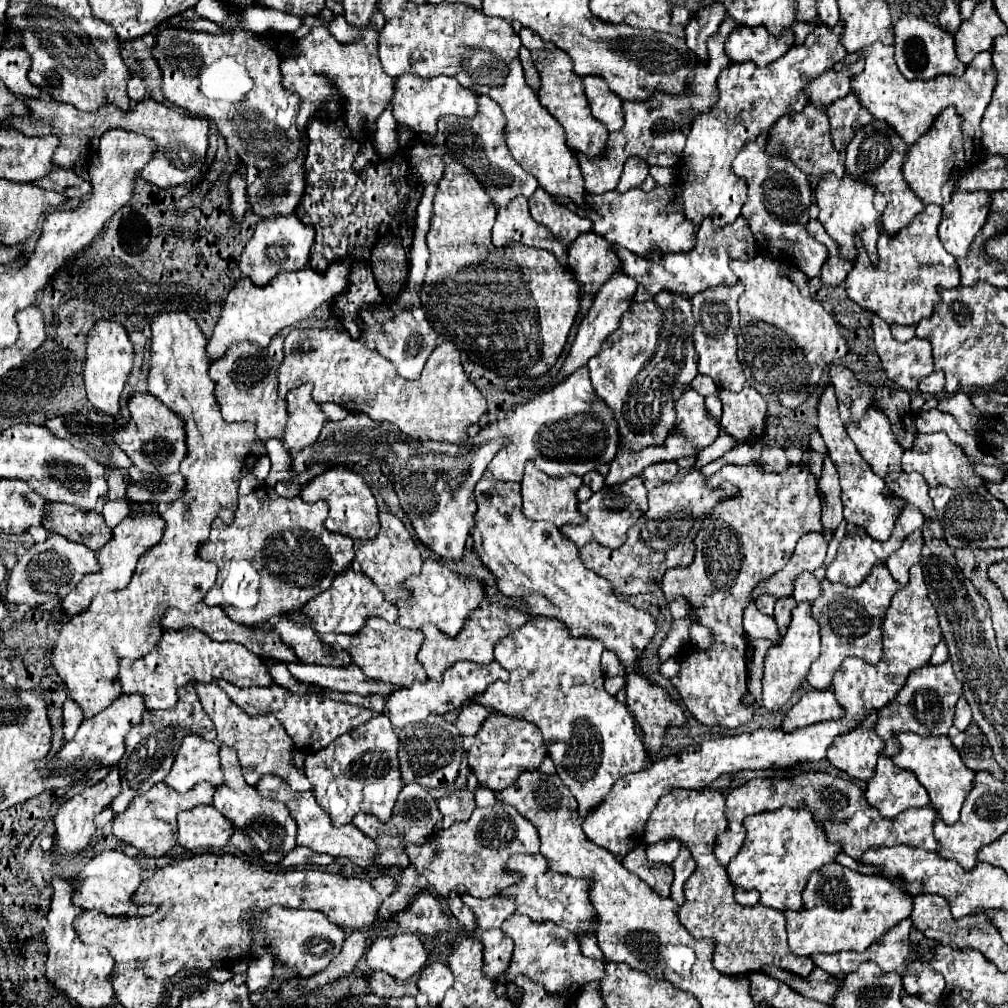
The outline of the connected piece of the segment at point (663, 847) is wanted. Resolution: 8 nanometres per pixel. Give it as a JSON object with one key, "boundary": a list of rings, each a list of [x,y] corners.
{"boundary":[[[664,840],[664,842],[658,842],[658,844],[646,846],[648,860],[660,862],[660,864],[670,864],[678,856],[678,852],[680,852],[678,840]]]}

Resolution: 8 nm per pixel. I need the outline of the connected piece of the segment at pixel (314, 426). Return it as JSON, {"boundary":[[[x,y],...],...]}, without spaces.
{"boundary":[[[302,384],[290,390],[286,396],[290,412],[290,420],[282,436],[282,444],[286,444],[286,450],[302,450],[308,444],[316,442],[324,422],[328,420],[326,414],[320,410],[320,404],[310,398],[310,392],[312,384]]]}

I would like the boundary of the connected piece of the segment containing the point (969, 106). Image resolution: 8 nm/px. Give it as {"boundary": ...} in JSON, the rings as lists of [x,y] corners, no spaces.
{"boundary":[[[872,44],[870,48],[864,48],[860,54],[848,54],[842,62],[834,66],[844,68],[846,64],[852,64],[854,60],[864,58],[866,66],[864,72],[854,76],[852,80],[852,92],[858,96],[860,104],[878,120],[886,120],[906,144],[914,144],[934,122],[934,118],[942,112],[946,106],[956,106],[958,114],[962,116],[962,132],[964,132],[964,151],[966,164],[976,165],[982,160],[983,153],[980,144],[980,120],[990,104],[990,96],[994,90],[994,64],[990,52],[980,52],[974,62],[966,66],[966,72],[962,76],[936,76],[934,80],[906,80],[896,64],[894,64],[894,48],[884,44]]]}

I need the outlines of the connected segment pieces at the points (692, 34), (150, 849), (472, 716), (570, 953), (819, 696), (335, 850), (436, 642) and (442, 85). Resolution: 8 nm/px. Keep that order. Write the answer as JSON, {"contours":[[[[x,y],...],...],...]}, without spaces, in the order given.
{"contours":[[[[712,2],[708,8],[698,12],[686,26],[686,36],[684,36],[688,40],[686,44],[702,64],[706,64],[706,56],[708,56],[706,42],[710,36],[716,36],[726,16],[728,16],[726,6],[722,2]]],[[[158,782],[154,788],[150,788],[150,792],[136,796],[130,802],[128,810],[114,818],[114,836],[128,846],[134,846],[138,850],[138,858],[160,858],[176,844],[176,814],[182,810],[190,810],[198,804],[212,804],[212,794],[214,786],[210,782],[196,784],[186,794],[178,794],[164,782]]],[[[468,704],[460,710],[460,714],[454,720],[454,726],[462,732],[462,736],[474,736],[482,728],[484,720],[492,714],[494,710],[478,706],[478,704]]],[[[512,914],[502,924],[502,932],[514,940],[514,954],[506,972],[506,998],[514,1002],[514,1006],[518,1006],[522,998],[522,988],[514,982],[516,976],[528,976],[536,984],[544,986],[548,994],[576,994],[582,984],[602,980],[604,976],[604,962],[582,956],[578,940],[574,934],[566,932],[566,928],[558,928],[554,924],[534,924],[526,916]]],[[[812,690],[806,692],[786,714],[782,730],[790,732],[802,726],[810,726],[824,720],[838,720],[844,714],[842,706],[836,702],[832,690]]],[[[262,776],[262,780],[258,780],[256,790],[270,800],[280,800],[286,804],[286,808],[290,810],[292,818],[298,824],[298,834],[296,834],[296,842],[298,846],[306,846],[314,852],[324,852],[324,854],[332,854],[332,856],[344,856],[348,860],[352,860],[354,864],[366,868],[368,864],[374,862],[376,856],[376,844],[364,836],[354,824],[344,824],[344,826],[332,826],[330,818],[326,816],[326,812],[322,812],[320,804],[316,802],[312,790],[306,792],[298,792],[292,790],[290,784],[286,780],[278,780],[278,776]]],[[[488,604],[488,606],[476,608],[468,616],[462,632],[456,638],[446,636],[444,632],[438,632],[438,628],[434,624],[424,624],[422,626],[424,642],[418,652],[418,662],[424,666],[428,680],[442,680],[444,670],[448,670],[450,666],[454,666],[460,660],[472,660],[476,664],[490,664],[494,660],[496,642],[500,638],[504,638],[508,632],[518,630],[520,626],[524,626],[524,612],[520,612],[516,608],[506,608],[502,604]]],[[[414,74],[398,76],[396,90],[392,96],[392,114],[398,124],[406,124],[406,128],[414,132],[436,132],[436,122],[440,116],[454,114],[454,116],[474,116],[478,110],[476,106],[476,94],[462,88],[454,78],[450,76],[434,76],[434,78],[422,78]]]]}

